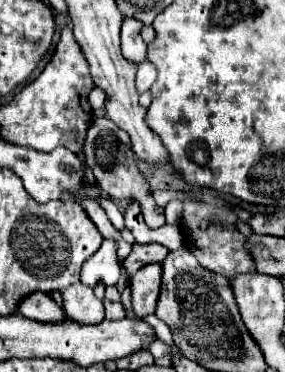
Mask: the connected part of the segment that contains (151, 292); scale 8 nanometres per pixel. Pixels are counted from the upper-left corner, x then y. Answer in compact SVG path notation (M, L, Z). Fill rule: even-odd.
M148 264L130 278L132 310L138 318L154 312L160 292L160 264Z

